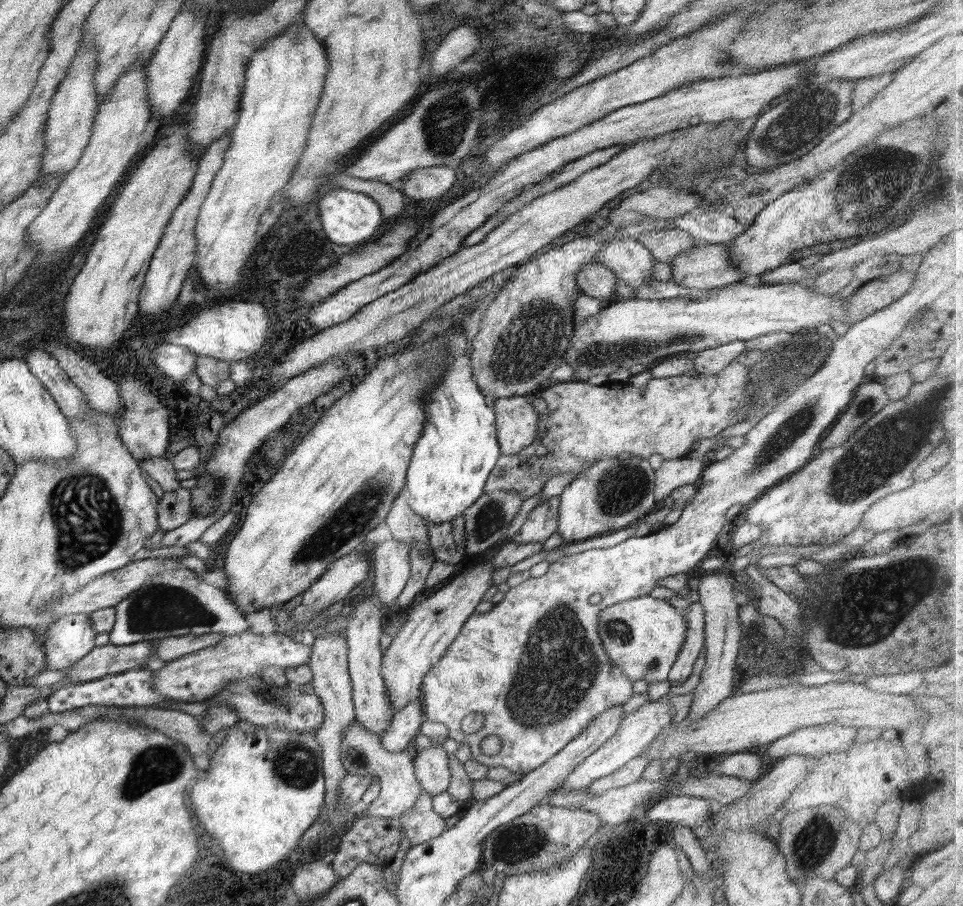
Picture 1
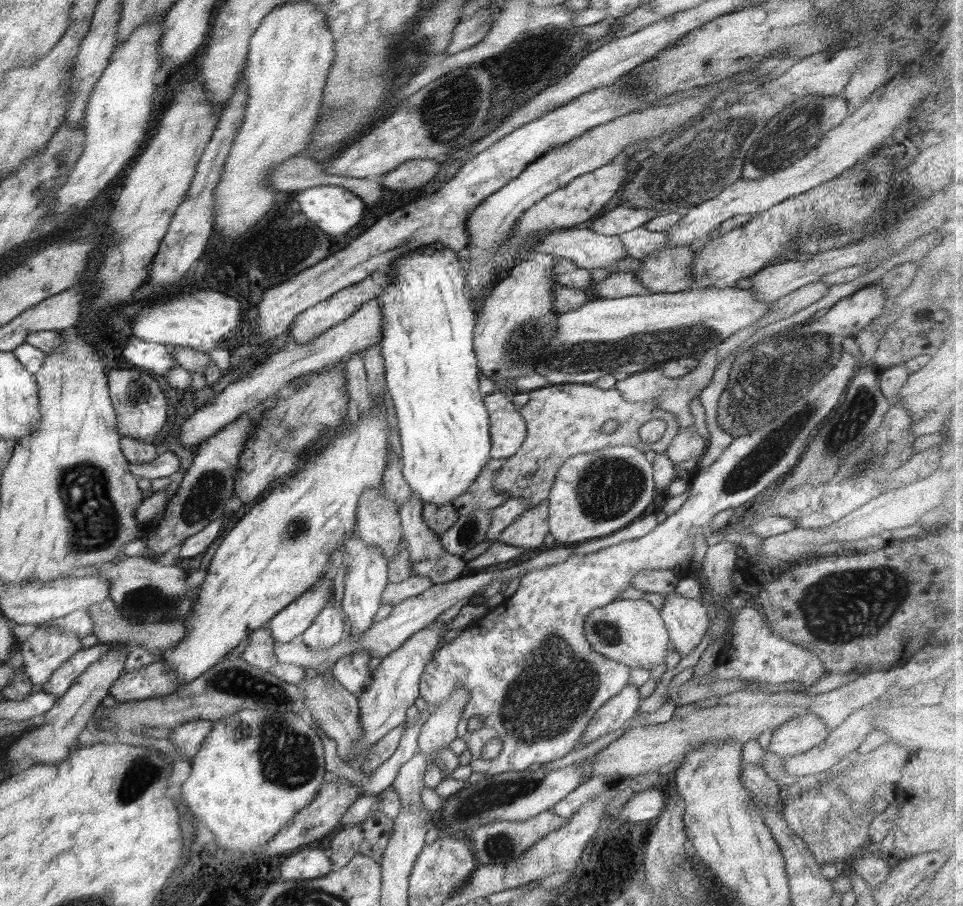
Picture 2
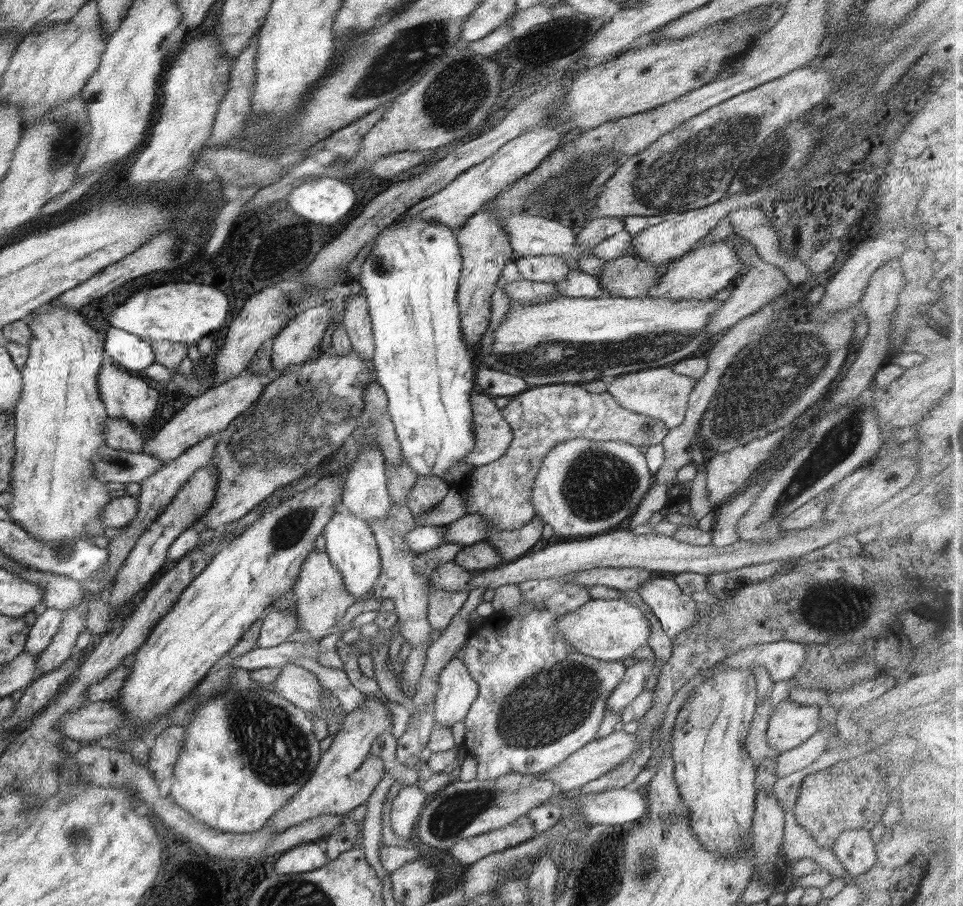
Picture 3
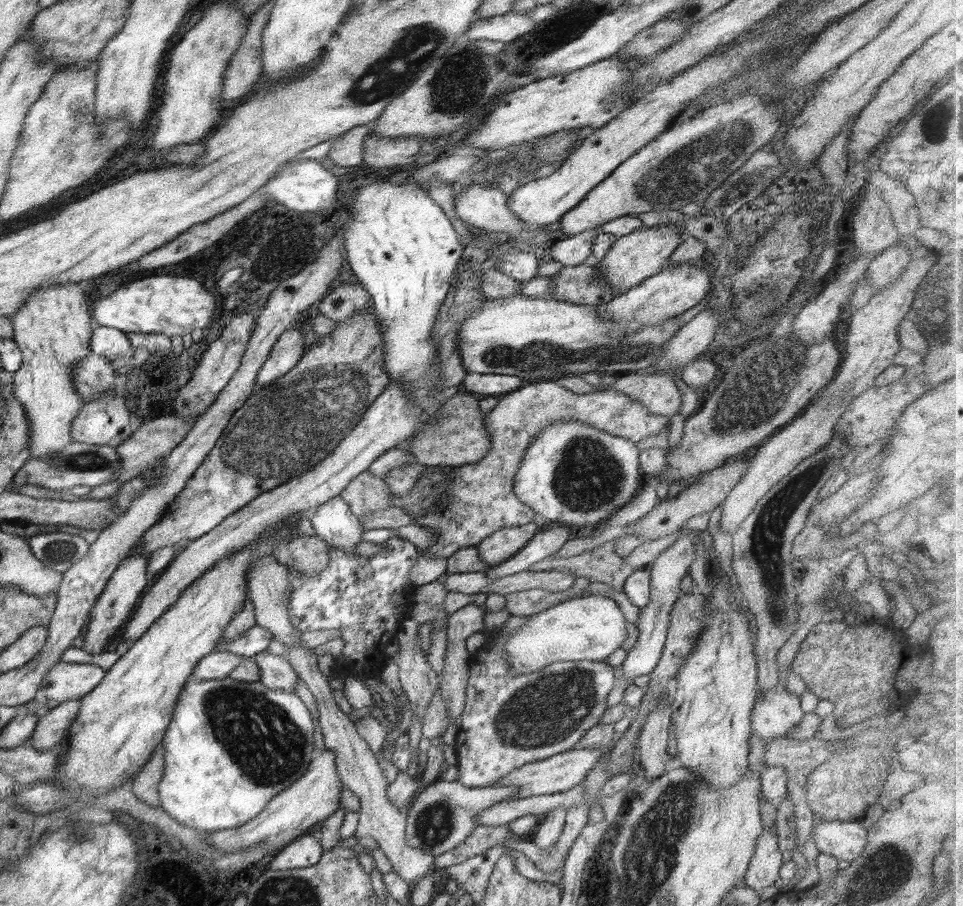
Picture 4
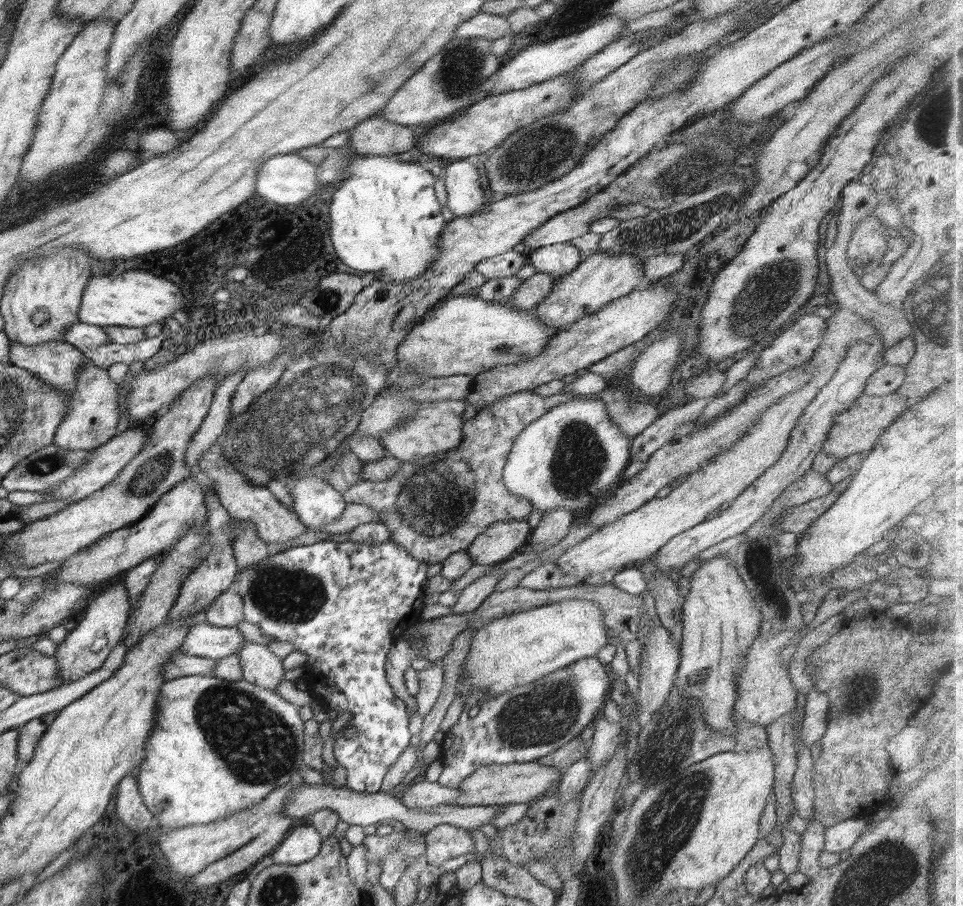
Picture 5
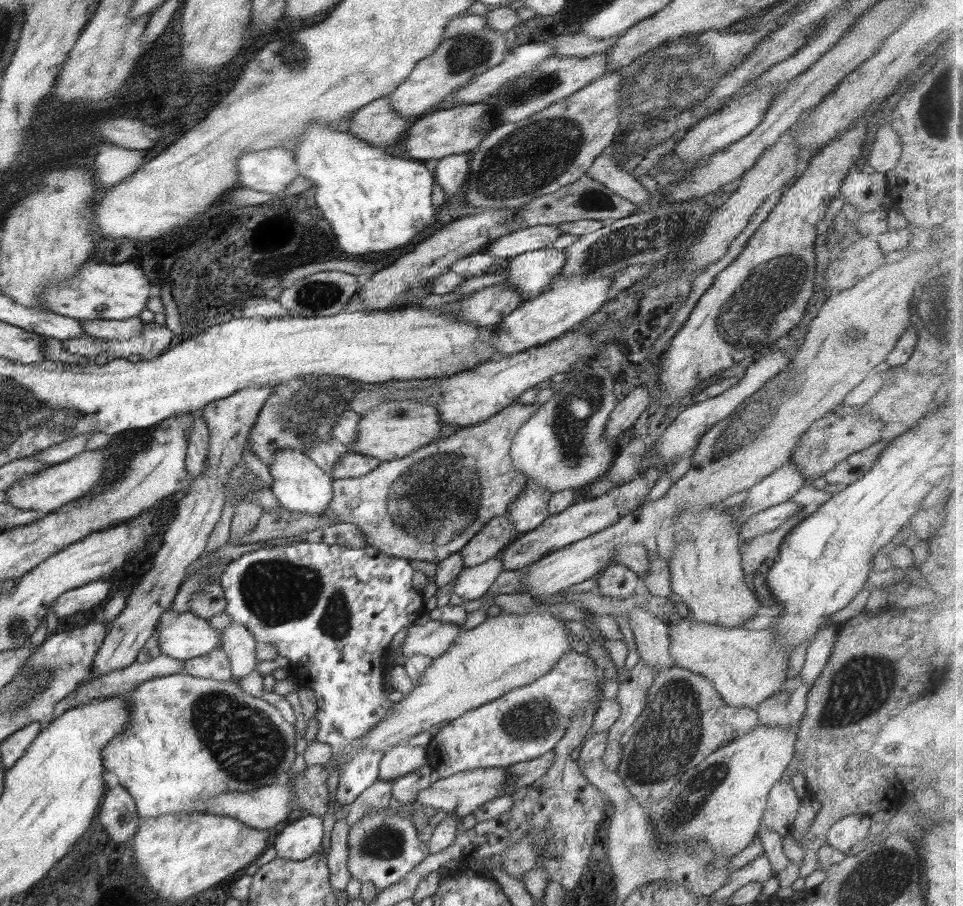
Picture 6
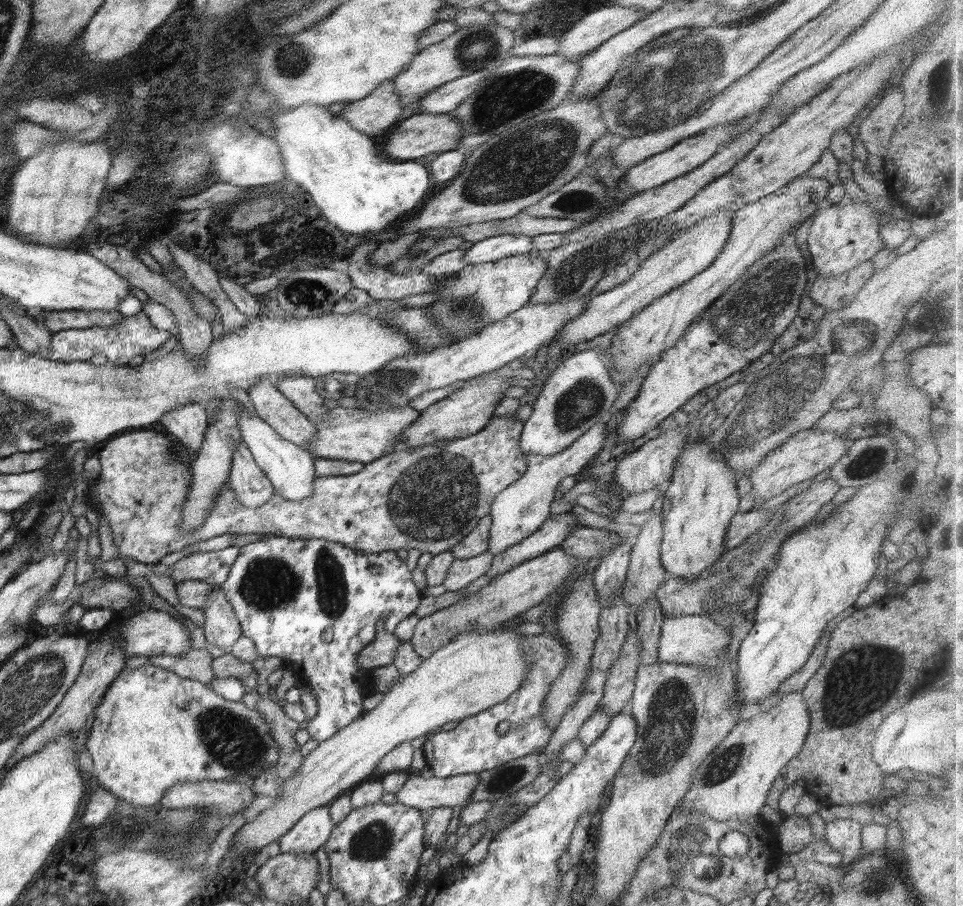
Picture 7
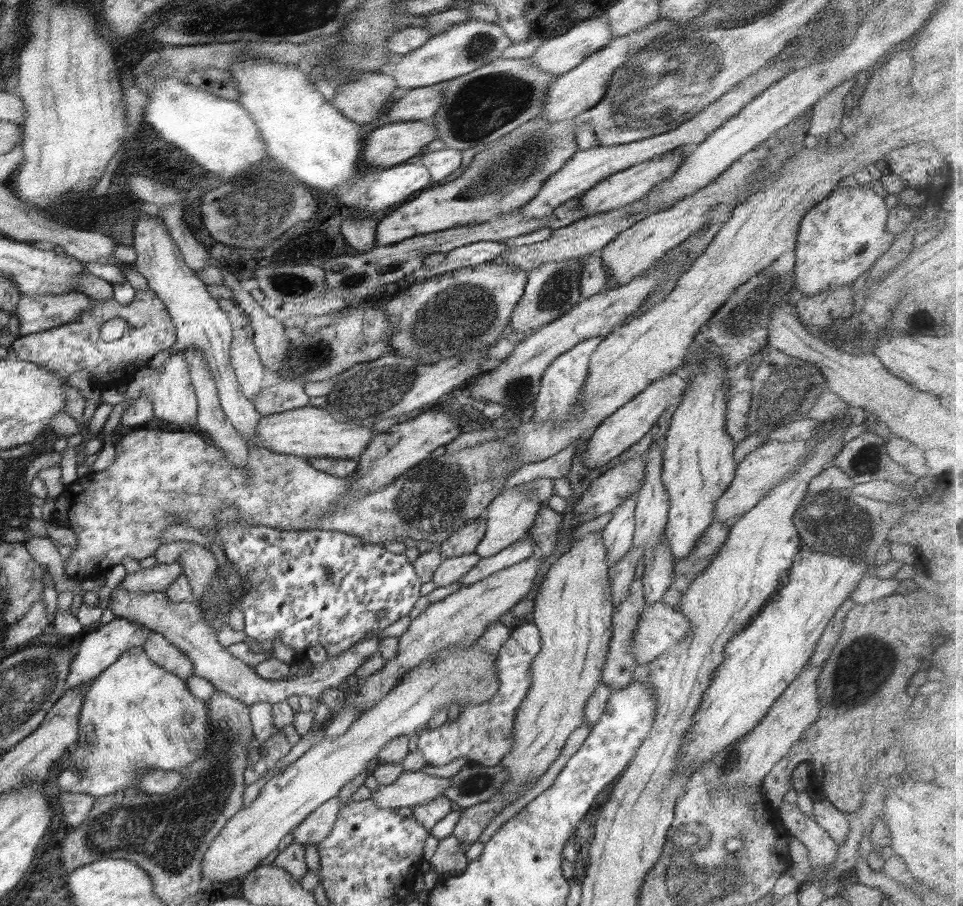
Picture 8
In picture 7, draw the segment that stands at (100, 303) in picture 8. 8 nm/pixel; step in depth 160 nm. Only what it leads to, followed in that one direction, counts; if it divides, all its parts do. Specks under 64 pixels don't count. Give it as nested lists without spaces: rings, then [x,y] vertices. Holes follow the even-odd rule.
[[[142,310],[133,316],[122,317],[109,327],[92,326],[91,329],[61,330],[53,333],[49,344],[49,353],[45,358],[60,362],[90,361],[92,356],[104,352],[108,358],[107,362],[127,364],[133,356],[150,354],[160,346],[164,346],[164,343],[170,340],[171,335],[168,330],[154,328],[148,315]]]

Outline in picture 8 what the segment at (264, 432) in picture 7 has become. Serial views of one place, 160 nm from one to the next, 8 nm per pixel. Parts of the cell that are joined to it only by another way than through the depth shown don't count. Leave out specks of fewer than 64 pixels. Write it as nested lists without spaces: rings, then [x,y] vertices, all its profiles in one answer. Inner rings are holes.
[[[138,211],[138,214],[140,214],[140,216],[134,221],[133,244],[131,245],[136,251],[135,269],[140,272],[144,278],[147,278],[147,286],[150,287],[154,291],[154,294],[165,304],[166,310],[169,312],[175,329],[177,330],[174,344],[172,344],[168,350],[162,350],[162,352],[158,352],[156,356],[153,356],[148,366],[157,369],[161,367],[162,363],[170,357],[170,355],[174,354],[174,352],[182,351],[187,348],[187,346],[194,346],[195,350],[199,350],[201,356],[203,356],[205,362],[207,362],[207,368],[209,368],[211,377],[216,383],[221,407],[226,413],[226,416],[230,419],[230,422],[234,425],[235,430],[239,432],[249,448],[260,448],[256,447],[256,425],[262,418],[262,414],[256,410],[253,401],[246,398],[244,393],[239,389],[239,382],[230,364],[229,352],[233,339],[233,328],[229,316],[220,308],[219,302],[208,292],[207,284],[202,282],[200,277],[185,263],[164,221],[160,217],[152,217],[145,212]]]

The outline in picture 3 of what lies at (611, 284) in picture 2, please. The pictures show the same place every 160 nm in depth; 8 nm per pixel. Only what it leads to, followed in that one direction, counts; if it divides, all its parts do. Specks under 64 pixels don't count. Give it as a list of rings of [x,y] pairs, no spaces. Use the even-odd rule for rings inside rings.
[[[571,270],[561,281],[554,285],[562,297],[604,298],[609,296],[594,275],[583,271]]]

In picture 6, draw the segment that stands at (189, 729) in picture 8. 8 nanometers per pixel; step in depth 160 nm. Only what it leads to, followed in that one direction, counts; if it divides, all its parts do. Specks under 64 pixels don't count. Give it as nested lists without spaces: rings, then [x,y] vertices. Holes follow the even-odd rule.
[[[180,672],[148,679],[126,695],[125,700],[127,700],[128,709],[130,709],[129,717],[123,729],[104,746],[103,766],[107,766],[108,772],[118,776],[119,785],[128,790],[128,794],[134,799],[141,818],[156,818],[172,813],[194,813],[195,806],[198,803],[204,801],[207,804],[207,800],[215,794],[228,791],[251,791],[263,786],[274,785],[278,782],[282,784],[286,782],[286,774],[297,755],[296,751],[294,751],[296,742],[295,725],[288,723],[282,717],[280,710],[274,705],[264,701],[262,697],[250,696],[235,682],[236,679],[220,682],[208,678],[196,678]]]

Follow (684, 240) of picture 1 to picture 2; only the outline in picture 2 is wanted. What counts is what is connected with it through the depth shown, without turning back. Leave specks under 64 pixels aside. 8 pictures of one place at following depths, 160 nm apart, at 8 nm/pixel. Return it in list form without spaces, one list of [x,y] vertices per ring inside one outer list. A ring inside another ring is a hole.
[[[636,227],[624,234],[618,235],[630,258],[643,259],[651,252],[659,251],[668,245],[665,232],[648,230],[646,227]]]

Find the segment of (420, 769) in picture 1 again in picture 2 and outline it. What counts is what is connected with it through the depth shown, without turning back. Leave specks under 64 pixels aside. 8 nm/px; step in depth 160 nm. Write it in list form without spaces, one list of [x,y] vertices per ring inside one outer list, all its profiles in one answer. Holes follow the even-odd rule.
[[[462,685],[452,689],[449,697],[437,706],[434,714],[422,725],[418,744],[419,750],[427,756],[427,762],[435,764],[433,752],[448,747],[457,737],[458,723],[468,699],[469,692]]]

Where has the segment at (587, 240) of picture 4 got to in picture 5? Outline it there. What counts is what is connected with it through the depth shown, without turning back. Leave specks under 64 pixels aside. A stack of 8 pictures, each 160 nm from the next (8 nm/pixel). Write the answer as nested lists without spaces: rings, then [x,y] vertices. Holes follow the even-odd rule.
[[[570,242],[540,247],[528,252],[529,262],[536,272],[560,278],[581,264],[584,256]]]

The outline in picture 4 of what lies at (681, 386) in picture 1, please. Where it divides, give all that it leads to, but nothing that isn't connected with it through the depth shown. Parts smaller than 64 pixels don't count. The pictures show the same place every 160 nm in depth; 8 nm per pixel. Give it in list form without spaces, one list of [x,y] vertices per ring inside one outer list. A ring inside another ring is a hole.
[[[534,381],[526,382],[518,390],[503,394],[498,397],[498,404],[485,414],[485,425],[488,428],[488,433],[490,433],[490,448],[480,462],[468,463],[466,466],[460,467],[430,466],[411,488],[412,492],[408,496],[398,498],[398,496],[392,495],[390,498],[392,507],[404,509],[406,514],[410,514],[415,525],[425,526],[437,536],[433,545],[422,550],[423,554],[448,558],[457,550],[477,545],[495,530],[533,522],[536,516],[534,510],[520,502],[514,495],[513,486],[516,472],[520,468],[520,462],[524,462],[522,461],[524,453],[528,452],[528,446],[534,442],[536,435],[540,434],[544,427],[550,423],[567,421],[568,419],[584,421],[596,430],[602,430],[602,432],[616,435],[634,443],[658,434],[667,425],[667,416],[649,413],[649,410],[640,401],[610,387],[593,393],[575,393],[564,386],[560,386],[555,381]]]

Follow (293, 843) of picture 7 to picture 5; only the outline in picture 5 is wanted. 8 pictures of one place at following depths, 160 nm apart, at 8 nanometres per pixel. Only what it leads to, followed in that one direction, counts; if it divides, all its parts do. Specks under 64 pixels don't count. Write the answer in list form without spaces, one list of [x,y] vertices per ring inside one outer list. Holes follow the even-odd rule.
[[[304,821],[294,826],[270,855],[276,864],[302,864],[320,852],[322,841],[323,836],[316,827]]]

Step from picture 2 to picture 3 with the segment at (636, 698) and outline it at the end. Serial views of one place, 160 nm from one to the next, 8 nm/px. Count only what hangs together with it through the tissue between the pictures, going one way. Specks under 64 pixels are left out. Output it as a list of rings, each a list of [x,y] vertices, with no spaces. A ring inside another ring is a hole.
[[[635,660],[632,666],[626,667],[623,679],[607,698],[607,708],[622,716],[622,710],[645,690],[646,679],[655,673],[660,663],[659,660]]]

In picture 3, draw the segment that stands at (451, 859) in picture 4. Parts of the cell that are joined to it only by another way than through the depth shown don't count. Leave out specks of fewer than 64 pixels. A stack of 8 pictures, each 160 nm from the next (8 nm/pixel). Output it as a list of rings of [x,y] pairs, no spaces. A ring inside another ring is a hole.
[[[526,815],[510,824],[478,836],[460,839],[449,848],[450,856],[460,864],[474,864],[481,858],[534,838],[533,822]]]

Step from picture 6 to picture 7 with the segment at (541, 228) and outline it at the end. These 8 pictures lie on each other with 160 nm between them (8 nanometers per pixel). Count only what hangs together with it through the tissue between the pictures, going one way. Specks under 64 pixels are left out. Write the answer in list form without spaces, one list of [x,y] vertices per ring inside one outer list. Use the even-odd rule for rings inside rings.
[[[526,235],[491,236],[467,245],[463,259],[470,265],[496,262],[501,258],[524,255],[534,250],[533,246],[534,237]]]

